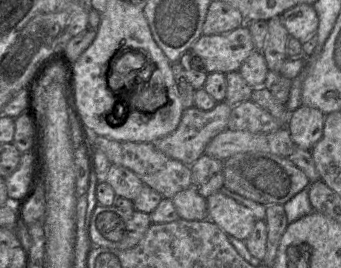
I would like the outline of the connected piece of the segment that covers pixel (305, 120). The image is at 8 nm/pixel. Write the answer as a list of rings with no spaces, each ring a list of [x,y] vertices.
[[[301,105],[289,114],[287,129],[298,148],[311,150],[323,134],[325,114],[319,109]]]

